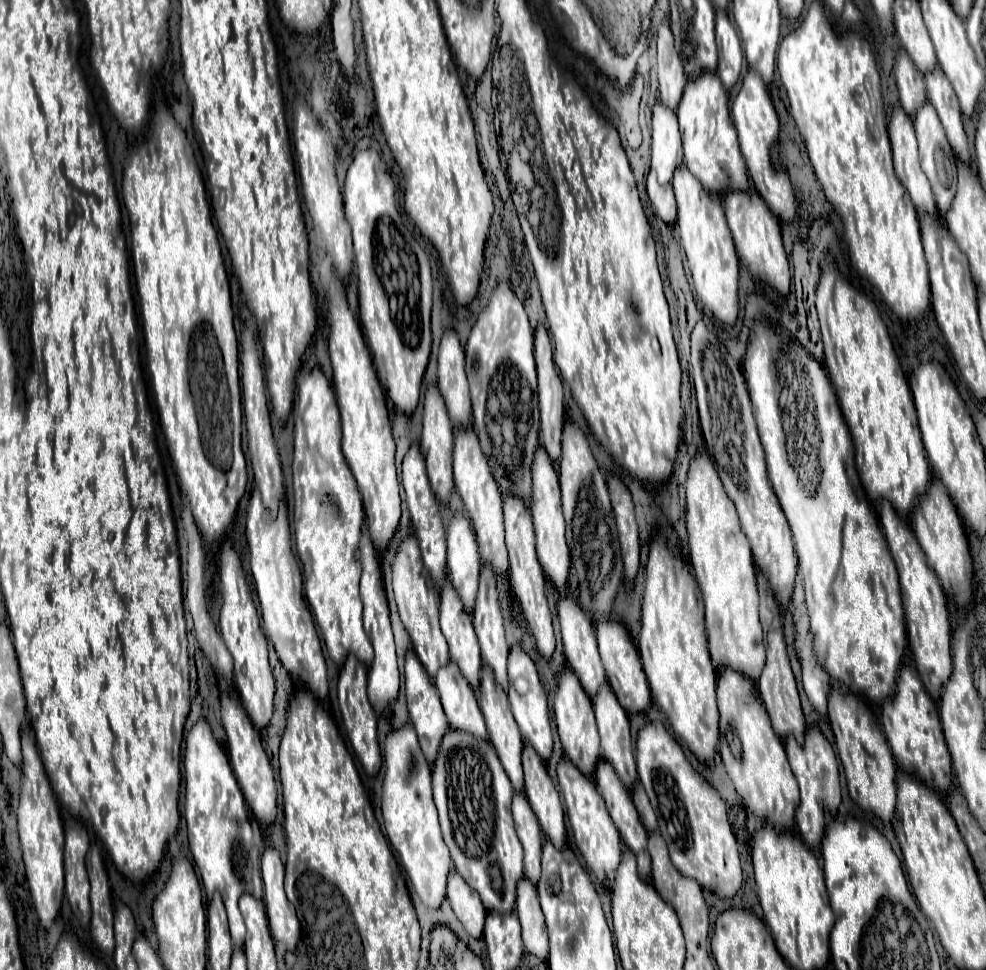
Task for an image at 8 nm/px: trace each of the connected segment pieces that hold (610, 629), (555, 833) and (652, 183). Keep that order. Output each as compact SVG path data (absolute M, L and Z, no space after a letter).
M608 619L600 621L596 625L596 639L598 639L598 651L602 665L606 669L606 679L618 699L618 703L624 707L626 713L640 713L650 705L650 687L646 681L646 675L642 671L642 661L638 657L636 647L630 641L630 635L622 623L610 623Z
M530 745L524 747L522 765L526 781L524 793L534 815L538 817L540 829L554 843L554 847L562 849L566 841L566 827L564 827L564 809L560 793L556 791L552 779L548 777L544 761Z
M650 171L646 175L646 193L648 193L648 201L654 209L654 213L666 225L674 225L676 223L676 199L674 199L674 193L672 193L672 187L660 185L656 181L656 175Z

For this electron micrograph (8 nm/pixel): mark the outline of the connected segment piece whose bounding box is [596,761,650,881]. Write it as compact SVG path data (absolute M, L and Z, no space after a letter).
M600 761L598 769L596 769L596 785L598 785L598 791L606 803L606 809L610 813L624 845L636 855L638 875L644 881L650 881L650 855L646 849L648 833L638 819L630 793L626 791L626 787L618 779L618 775L610 763Z

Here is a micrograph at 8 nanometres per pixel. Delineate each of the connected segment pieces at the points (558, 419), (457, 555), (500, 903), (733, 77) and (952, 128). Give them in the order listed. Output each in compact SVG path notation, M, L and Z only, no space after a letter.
M538 327L534 331L534 359L536 359L536 371L538 371L538 405L540 405L542 447L550 455L550 461L558 463L560 437L562 437L562 427L564 427L564 393L562 393L562 381L554 369L554 349L552 349L552 343L550 343L544 327Z
M456 513L448 527L448 579L458 593L466 613L472 613L478 575L480 575L480 555L474 531L462 513Z
M450 729L438 751L432 785L442 837L450 849L456 871L478 891L488 911L510 913L516 903L516 883L524 875L524 851L510 813L514 789L494 747L464 731Z
M716 11L716 39L720 45L716 75L720 77L724 89L732 89L738 81L740 67L744 63L744 51L742 51L738 33L724 11Z
M936 67L930 75L926 75L926 91L928 91L930 103L938 113L938 119L942 123L942 129L946 133L946 139L954 155L968 165L970 153L968 153L966 133L962 127L962 113L960 113L954 89L950 87L950 81L944 77L940 67Z

